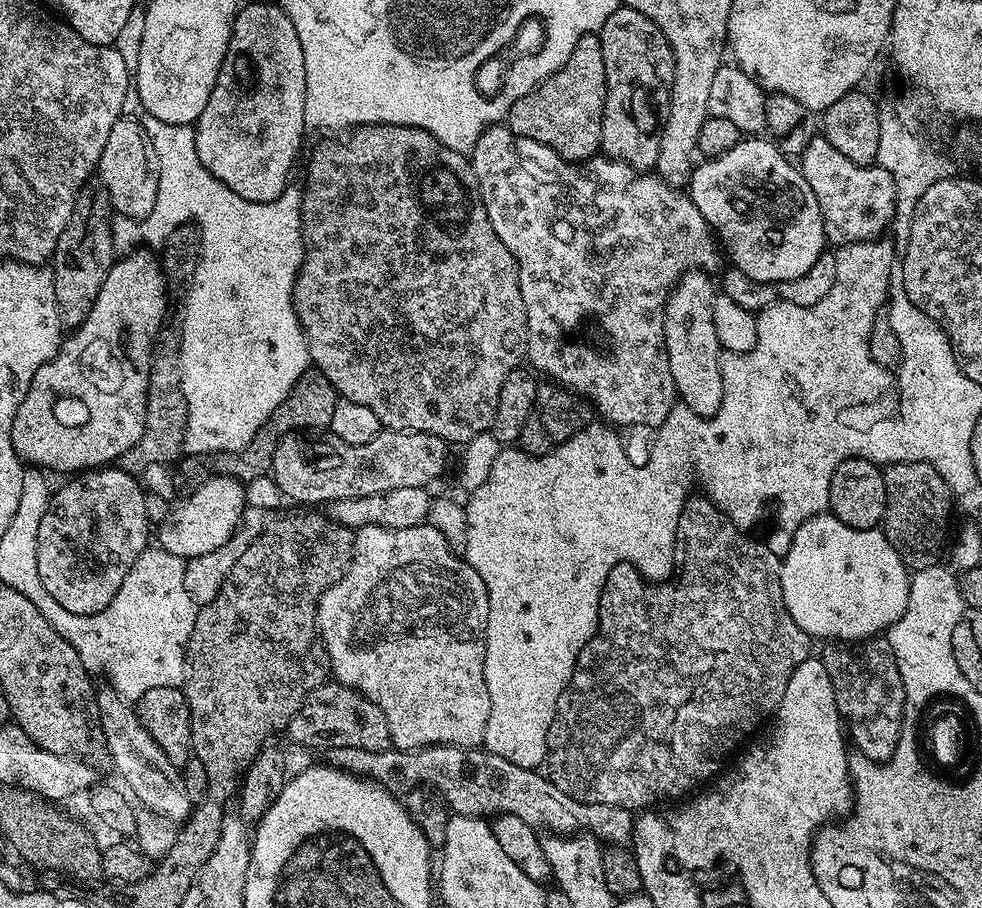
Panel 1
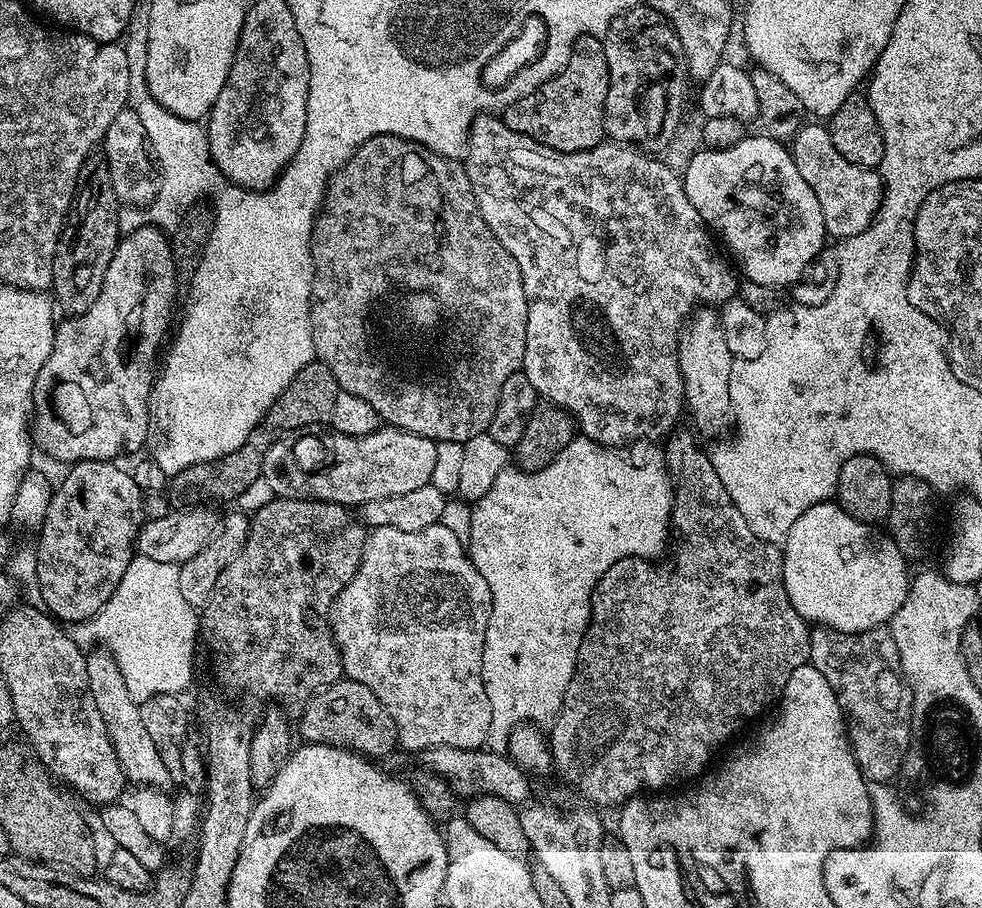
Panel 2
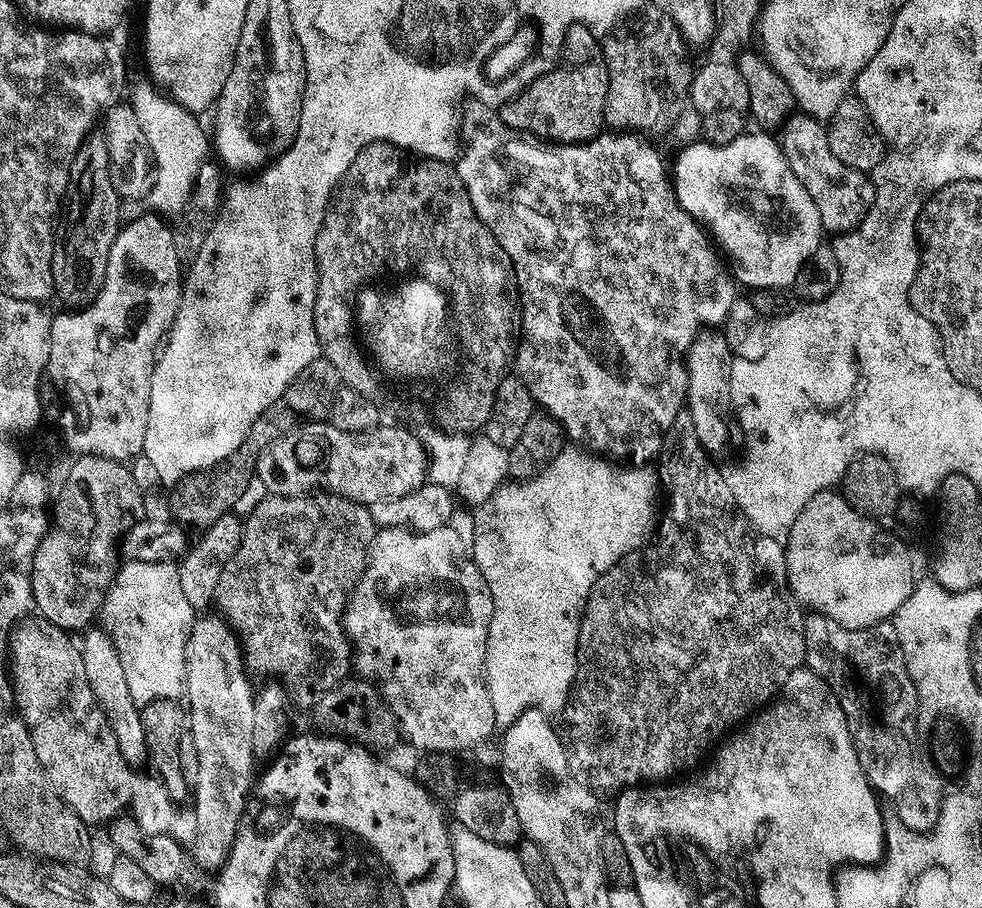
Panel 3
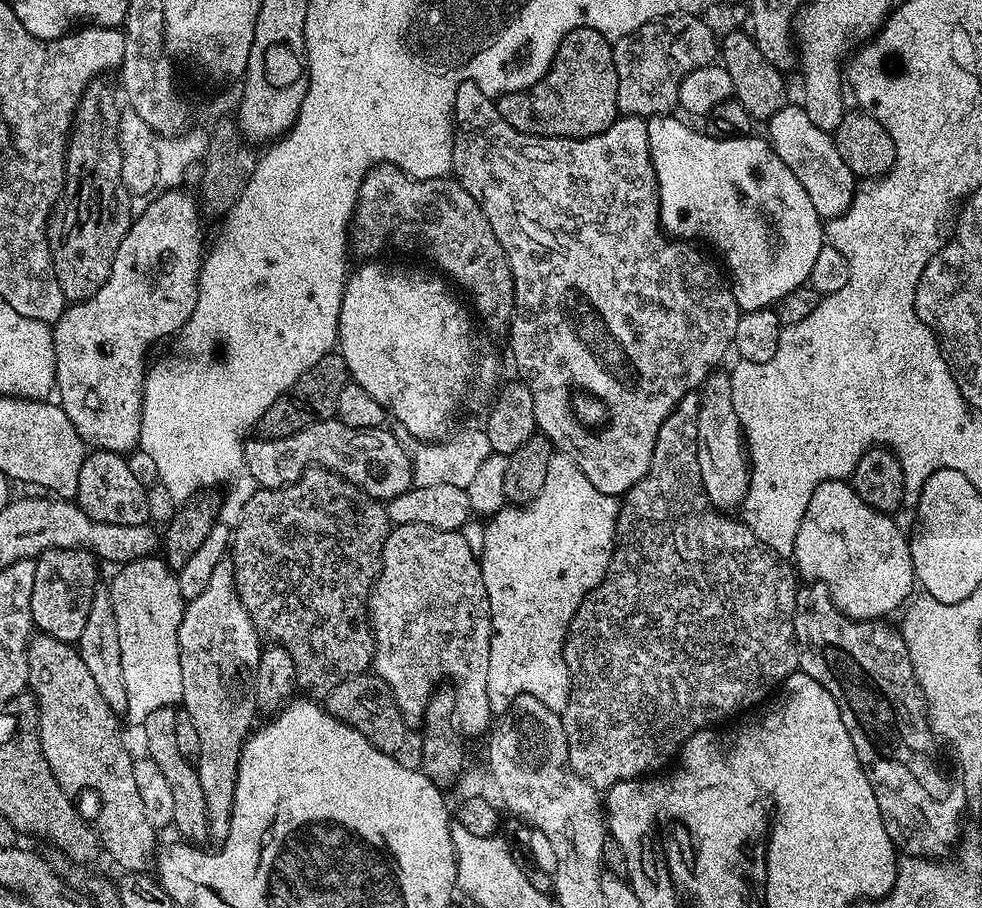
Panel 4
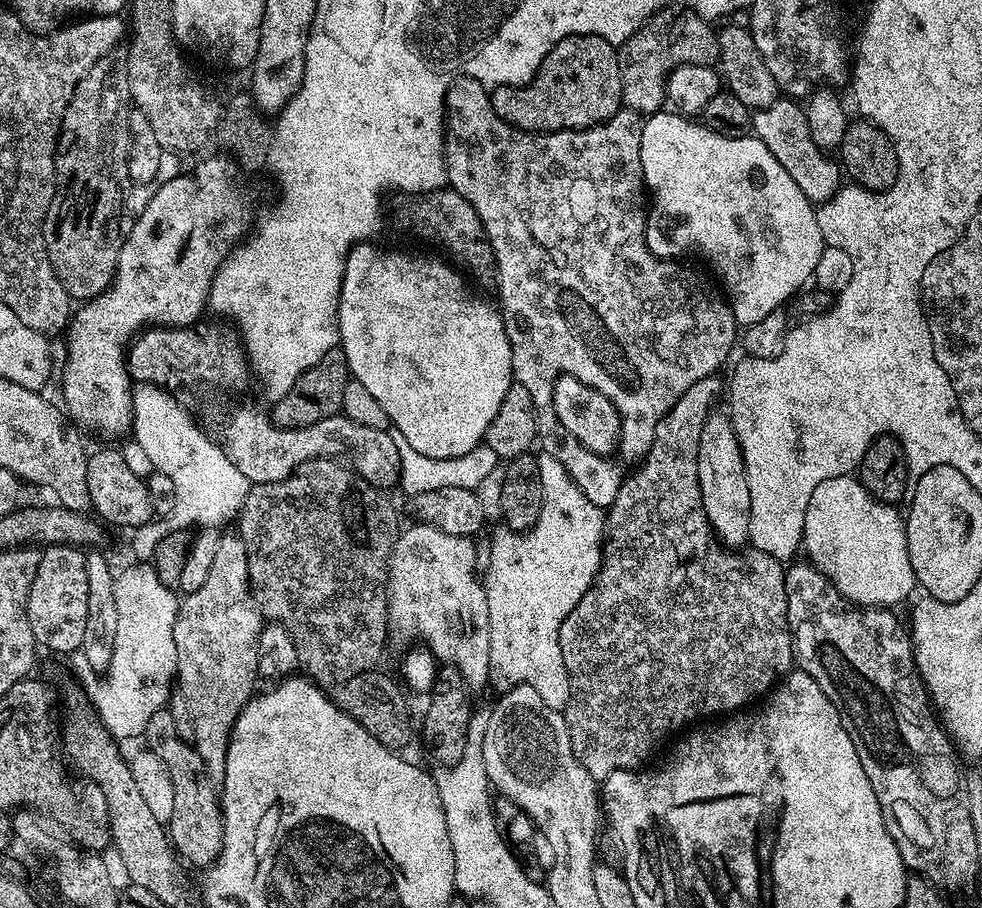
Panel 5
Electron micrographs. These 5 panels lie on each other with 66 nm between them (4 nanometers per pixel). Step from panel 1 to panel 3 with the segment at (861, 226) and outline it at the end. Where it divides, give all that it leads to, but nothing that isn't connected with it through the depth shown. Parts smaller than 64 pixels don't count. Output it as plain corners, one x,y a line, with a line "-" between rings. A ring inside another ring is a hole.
793,115
784,125
782,135
784,157
790,162
790,170
798,174
802,186
806,186
810,198
814,198
814,206
818,206
824,232
839,234
855,228
871,203
874,194
871,181
863,173
848,168
838,158
834,158
827,127
812,116

